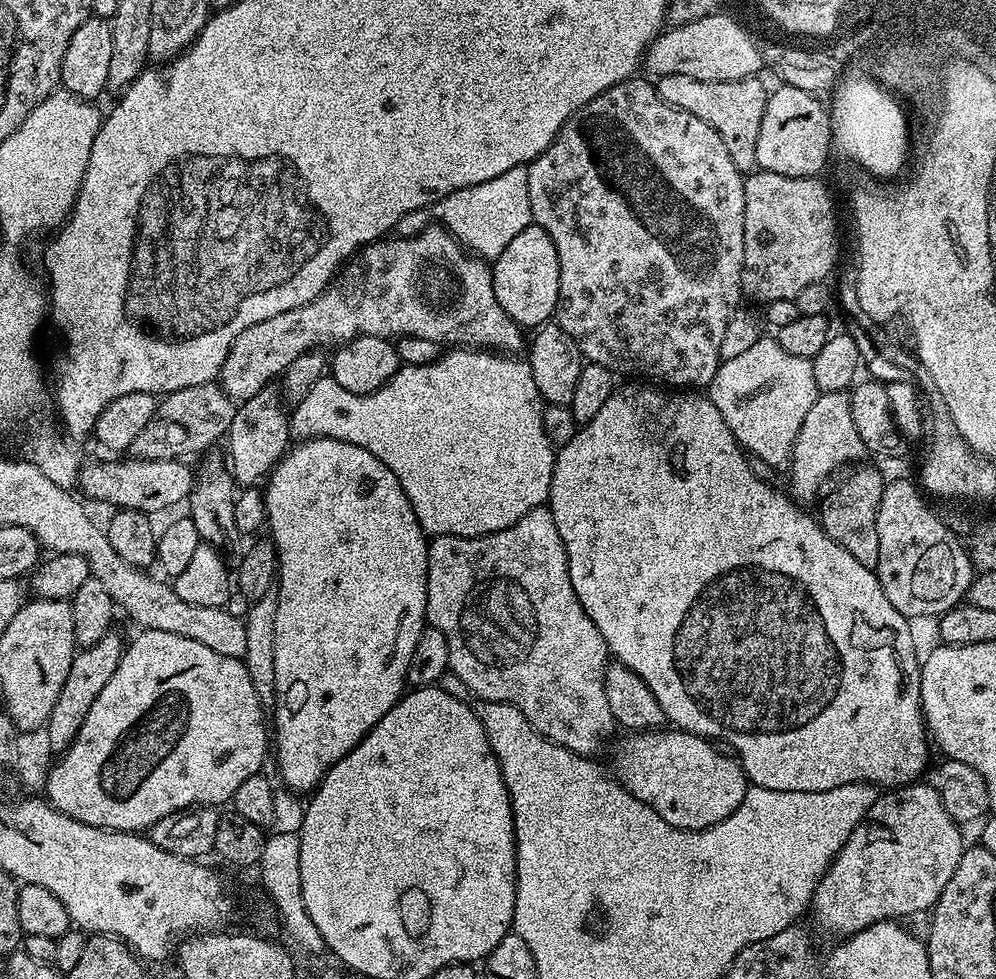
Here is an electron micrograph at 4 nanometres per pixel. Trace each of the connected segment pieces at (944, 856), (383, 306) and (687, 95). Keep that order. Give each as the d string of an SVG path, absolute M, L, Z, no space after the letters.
M932 782L924 783L906 784L877 795L876 800L870 806L870 810L865 814L864 821L852 831L850 838L842 846L842 850L832 859L832 864L824 871L824 876L818 882L818 886L812 894L810 916L812 912L818 927L833 932L836 938L847 938L853 936L855 932L861 932L872 924L877 924L883 920L896 920L897 918L904 918L900 916L912 916L915 912L925 911L924 913L927 913L935 905L936 899L942 894L942 890L946 890L946 882L950 882L954 870L958 870L958 862L962 858L966 843L959 836L958 826L954 824L950 814L946 812L946 808L942 804L942 798L939 797L938 788Z
M432 222L418 234L397 235L396 240L392 239L381 238L364 245L355 256L340 265L339 272L310 302L294 310L286 310L286 314L274 314L274 318L266 318L266 322L246 326L246 330L234 338L230 354L226 354L226 362L218 377L224 393L237 402L254 398L258 390L269 387L275 376L275 380L283 377L299 355L312 349L328 350L359 336L413 336L430 339L441 346L491 350L501 354L516 354L521 351L520 347L525 347L525 329L515 324L510 314L498 306L498 298L494 298L491 267L454 239L447 228Z
M666 74L659 77L655 85L658 94L670 102L670 106L686 110L694 114L694 118L702 118L702 122L718 130L718 138L722 138L726 150L730 150L730 158L734 158L734 166L741 174L757 171L758 130L762 130L762 114L770 95L760 78L710 82L686 78L686 74Z

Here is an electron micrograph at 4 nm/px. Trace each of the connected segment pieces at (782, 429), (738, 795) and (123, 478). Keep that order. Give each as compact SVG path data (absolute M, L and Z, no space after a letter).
M765 338L754 342L754 346L747 348L744 353L738 354L738 358L730 358L723 361L706 389L707 398L714 402L714 406L718 406L718 414L722 416L722 422L726 422L726 426L730 426L730 430L734 434L737 444L744 449L749 457L755 458L757 456L762 463L769 464L772 468L780 468L783 464L785 467L791 461L792 447L798 438L798 430L802 430L802 418L806 418L806 414L810 414L810 406L814 406L814 402L820 393L819 386L814 382L814 370L812 369L811 360L798 358L798 354L790 354L789 351L782 350L782 346L774 338Z
M675 726L633 731L616 748L614 775L634 798L646 802L670 826L697 832L722 822L742 802L750 781L731 755L723 756L713 741L681 732Z
M108 458L101 464L85 463L80 469L78 488L81 488L92 500L101 500L104 504L113 504L113 509L133 508L139 512L155 514L172 508L175 504L183 505L194 487L194 472L187 468L184 460L142 460L139 458Z

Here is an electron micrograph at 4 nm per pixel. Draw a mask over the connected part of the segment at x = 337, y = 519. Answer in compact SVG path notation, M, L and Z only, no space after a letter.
M318 436L314 440L306 440L297 443L295 446L289 447L285 452L284 457L281 458L272 469L270 475L267 477L266 485L263 489L264 505L266 506L266 514L268 519L266 521L267 527L272 527L272 536L270 536L271 543L276 546L276 559L278 561L278 591L275 593L277 602L277 613L274 615L274 669L276 683L276 705L274 707L274 714L276 714L276 728L274 724L274 759L276 761L276 770L279 779L284 779L283 787L291 790L296 794L308 794L315 789L319 784L320 779L324 777L330 770L330 766L334 766L340 761L350 750L354 750L354 746L360 744L360 740L364 737L396 705L400 697L405 695L407 671L410 670L410 660L414 655L415 647L418 646L419 636L426 627L426 590L428 589L428 545L430 543L429 537L424 531L424 527L418 522L418 518L412 509L410 498L406 494L406 490L402 490L400 480L392 473L386 465L378 458L374 458L374 454L370 454L370 450L366 450L362 446L354 446L350 442L342 442L341 440L331 440L325 436Z

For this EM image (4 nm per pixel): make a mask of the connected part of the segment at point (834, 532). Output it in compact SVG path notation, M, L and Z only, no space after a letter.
M860 467L845 471L823 493L824 505L818 511L818 519L822 531L834 542L838 542L838 546L842 546L846 554L853 556L857 562L862 562L862 566L875 570L878 566L878 506L882 502L886 476L876 468Z

